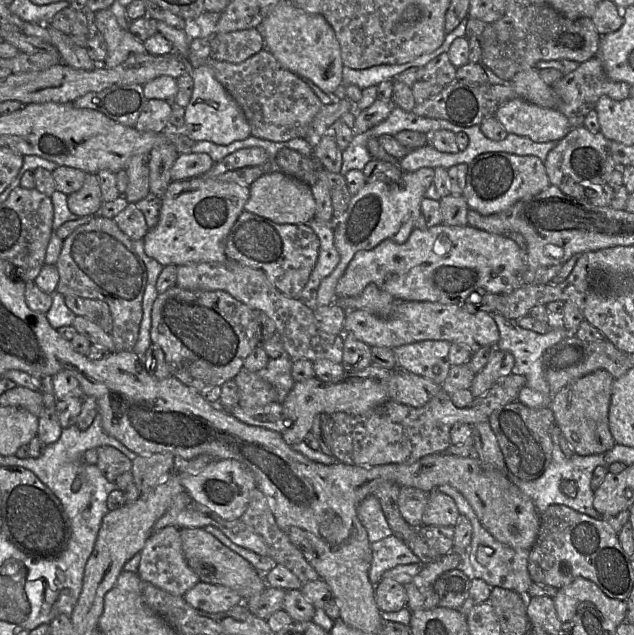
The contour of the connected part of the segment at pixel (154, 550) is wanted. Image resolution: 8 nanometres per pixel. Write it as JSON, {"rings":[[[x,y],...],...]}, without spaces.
{"rings":[[[168,526],[160,532],[152,534],[139,554],[138,577],[142,581],[149,582],[172,595],[184,596],[196,584],[201,582],[185,559],[180,528],[176,526]]]}

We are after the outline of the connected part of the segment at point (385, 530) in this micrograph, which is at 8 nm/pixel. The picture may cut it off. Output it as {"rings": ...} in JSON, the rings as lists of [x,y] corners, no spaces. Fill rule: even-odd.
{"rings":[[[367,496],[358,505],[357,515],[367,531],[371,544],[393,534],[381,508],[380,501],[375,496]]]}

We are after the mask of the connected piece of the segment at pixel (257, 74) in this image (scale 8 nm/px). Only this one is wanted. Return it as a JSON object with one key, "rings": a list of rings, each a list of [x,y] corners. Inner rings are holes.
{"rings":[[[158,21],[157,31],[172,43],[175,52],[188,58],[193,68],[200,65],[211,68],[215,78],[243,110],[252,136],[273,142],[307,138],[308,130],[324,104],[303,78],[283,68],[266,48],[245,61],[234,64],[212,57],[202,59],[195,56],[190,52],[191,39],[183,29]]]}

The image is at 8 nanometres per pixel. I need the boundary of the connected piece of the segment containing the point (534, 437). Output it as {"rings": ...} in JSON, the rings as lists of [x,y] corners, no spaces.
{"rings":[[[514,400],[495,410],[488,421],[497,438],[506,467],[513,476],[532,481],[546,471],[552,460],[552,431],[556,425],[550,407],[532,408]]]}

